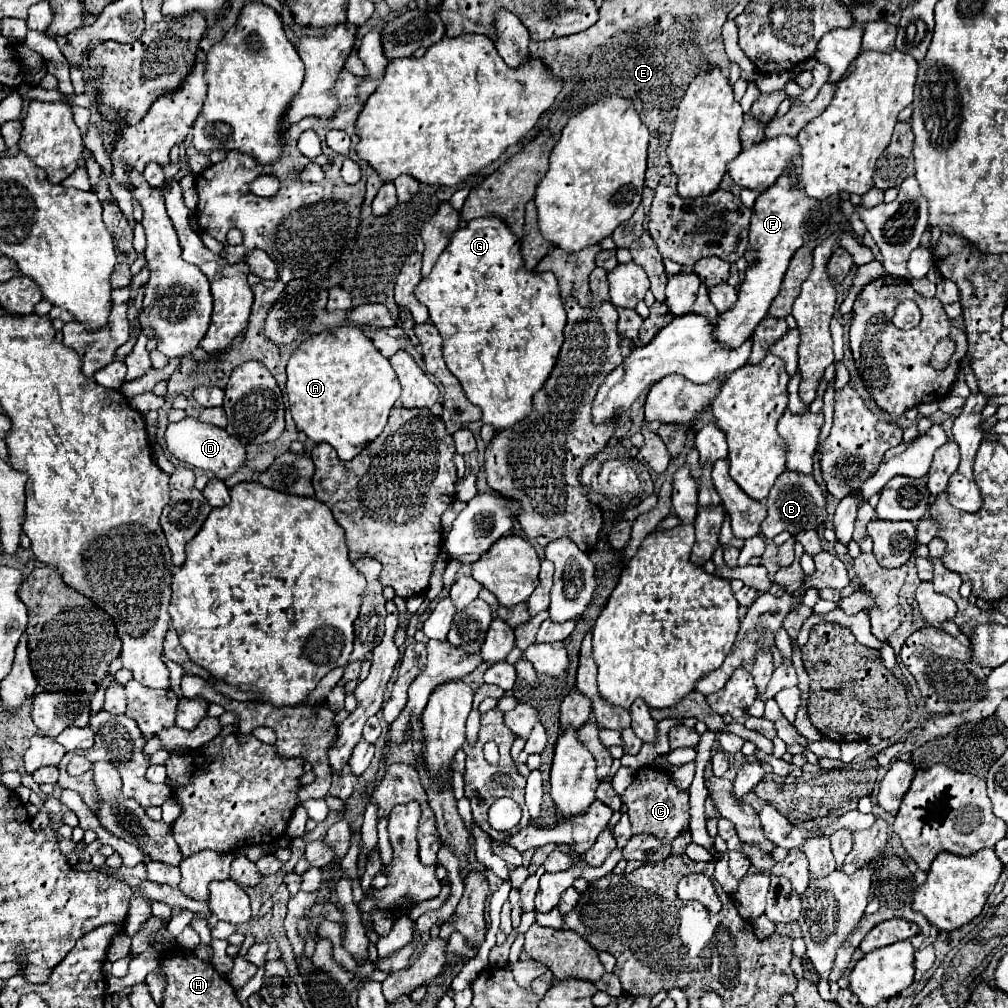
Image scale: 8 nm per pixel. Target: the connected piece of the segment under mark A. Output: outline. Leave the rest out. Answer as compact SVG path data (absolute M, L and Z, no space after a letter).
M342 325L332 331L322 331L302 341L290 355L286 371L286 391L290 397L292 419L296 421L298 431L306 433L314 443L330 443L342 461L354 459L382 433L388 413L400 397L400 383L390 361L372 345L362 329L354 325Z

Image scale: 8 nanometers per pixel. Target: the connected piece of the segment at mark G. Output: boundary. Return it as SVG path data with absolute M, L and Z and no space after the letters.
M480 217L480 219L468 221L468 225L464 229L458 229L458 233L454 233L452 241L448 243L448 247L442 251L436 265L432 267L430 275L422 277L422 281L418 283L414 293L428 307L430 321L436 325L436 329L440 331L440 335L444 339L444 359L446 359L448 369L458 377L468 401L472 401L474 405L478 405L482 409L482 423L490 423L490 425L494 425L494 429L506 429L506 427L514 425L516 421L520 421L522 417L528 417L528 413L532 409L532 395L544 385L546 377L550 375L550 369L554 367L554 361L558 357L558 349L562 347L562 341L564 341L562 331L566 325L566 311L564 311L560 287L558 287L554 273L550 273L550 271L544 271L544 273L528 271L524 265L522 253L520 253L520 241L510 231L510 227L500 217Z

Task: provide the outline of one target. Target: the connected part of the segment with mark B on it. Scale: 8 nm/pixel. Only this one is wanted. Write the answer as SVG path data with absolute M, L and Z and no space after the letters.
M784 471L774 487L770 489L770 495L766 497L766 507L768 507L768 517L762 523L762 535L766 539L774 539L778 533L782 531L790 531L792 535L800 533L800 531L808 531L808 529L818 529L820 523L826 521L828 513L826 513L826 499L822 495L820 485L816 483L816 479L812 475L802 475L802 473L792 473L792 471Z

